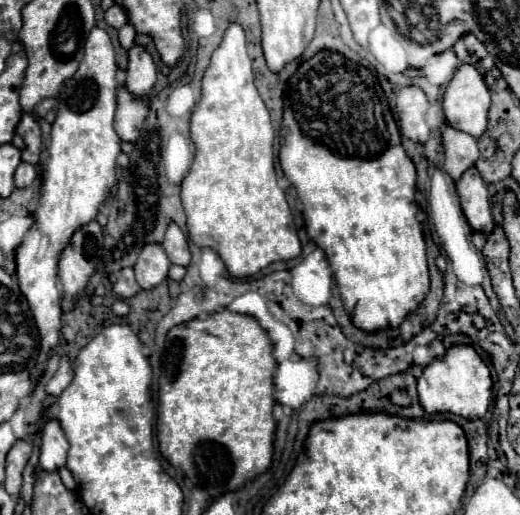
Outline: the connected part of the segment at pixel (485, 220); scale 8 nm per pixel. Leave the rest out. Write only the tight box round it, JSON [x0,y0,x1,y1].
[457,167,493,233]

